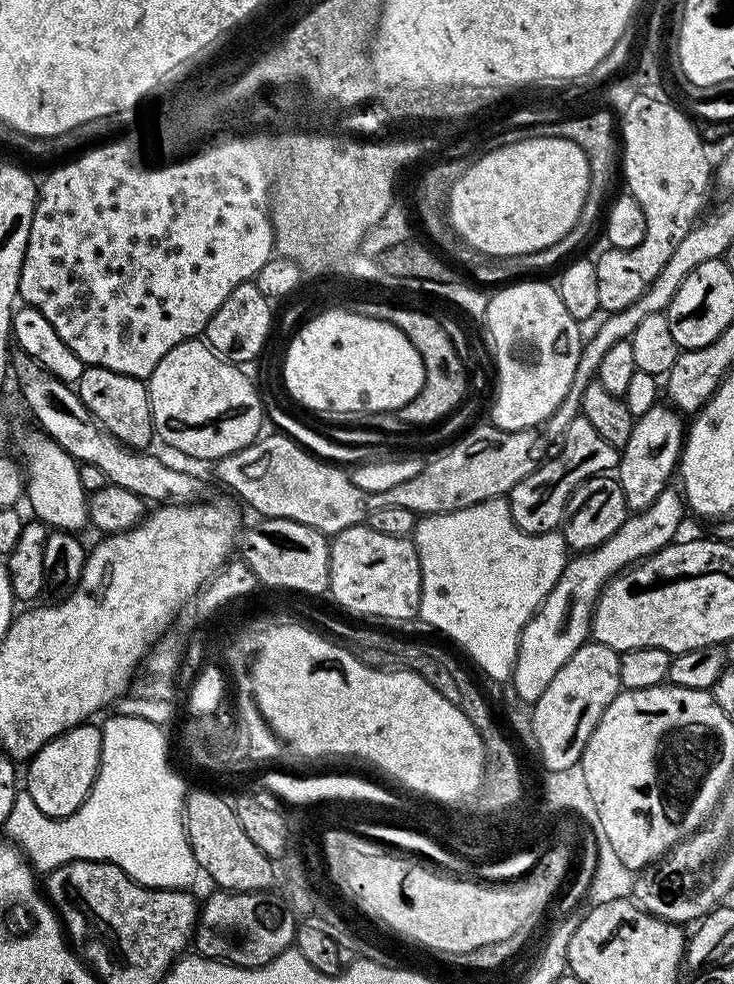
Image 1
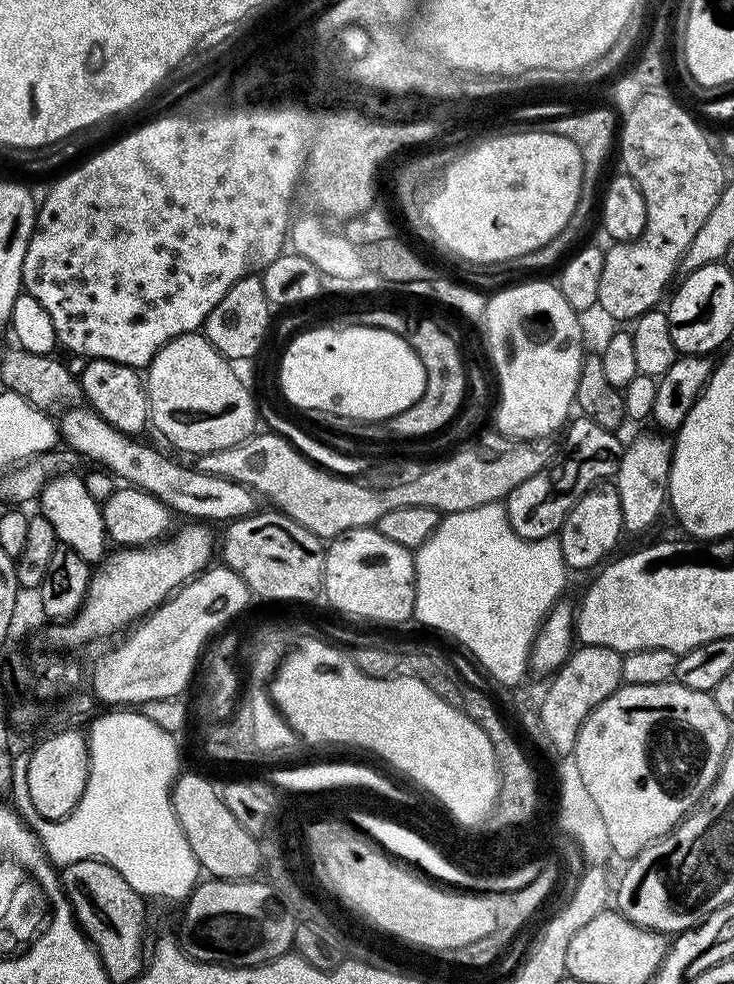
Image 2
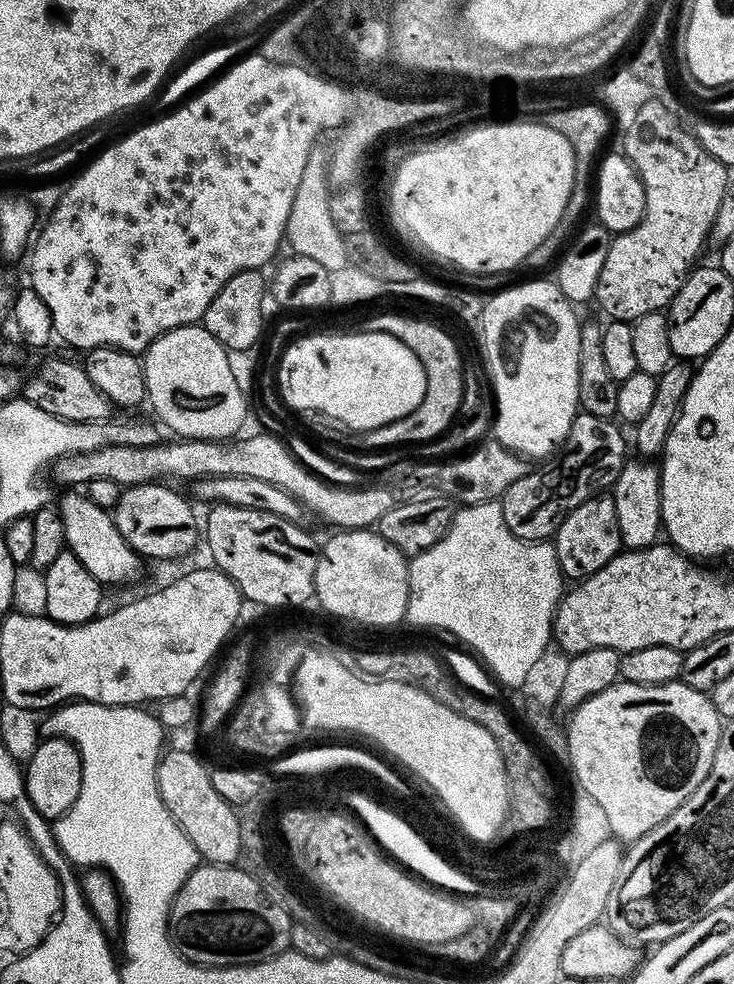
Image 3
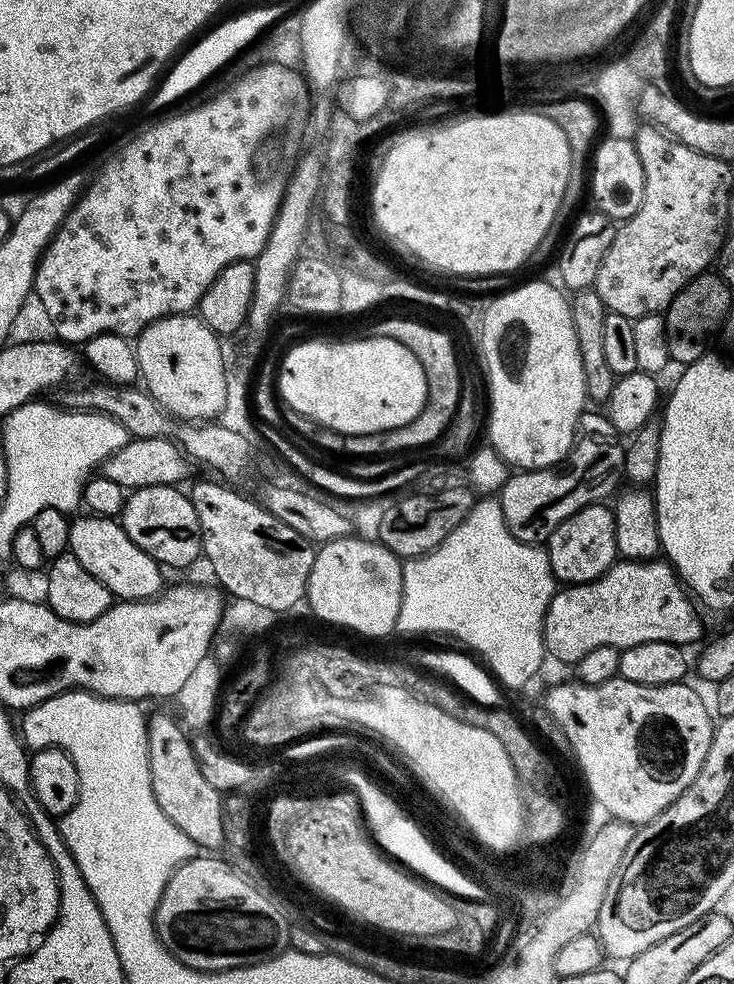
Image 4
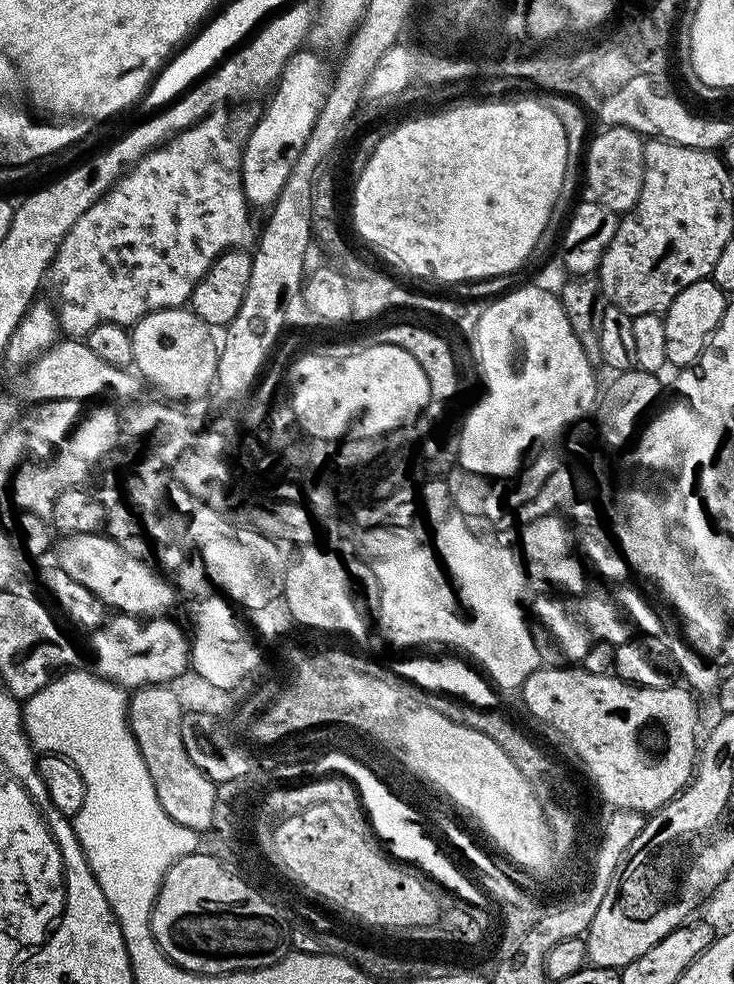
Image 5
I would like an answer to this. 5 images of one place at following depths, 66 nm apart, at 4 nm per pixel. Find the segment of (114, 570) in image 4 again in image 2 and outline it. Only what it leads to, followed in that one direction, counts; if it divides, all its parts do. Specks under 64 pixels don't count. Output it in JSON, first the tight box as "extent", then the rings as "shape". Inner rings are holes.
{"extent":[39,475,110,562],"shape":[[[83,475],[53,476],[40,491],[39,504],[39,515],[44,516],[46,522],[50,522],[50,526],[54,526],[57,541],[63,547],[82,554],[82,558],[89,562],[99,562],[104,559],[110,541],[104,529],[104,519],[100,513],[102,504],[101,501],[90,498],[90,493],[87,492],[84,485]]]}

